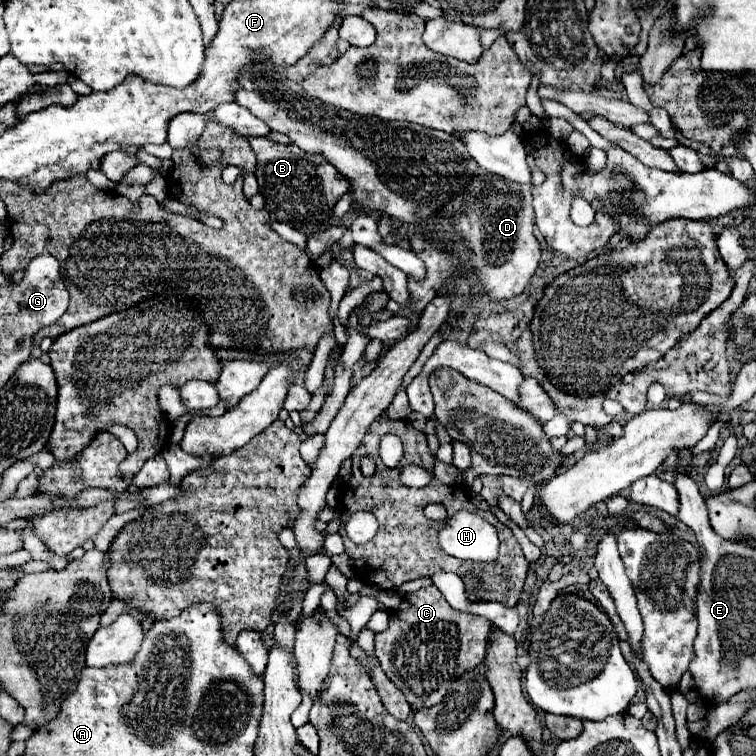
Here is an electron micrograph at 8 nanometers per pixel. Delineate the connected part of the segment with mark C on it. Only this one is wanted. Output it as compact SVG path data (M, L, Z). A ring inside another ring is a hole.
M431 585L405 595L399 609L389 617L389 629L375 635L375 655L413 709L433 707L443 699L451 681L485 659L489 633L491 623L485 617L455 611L441 591Z

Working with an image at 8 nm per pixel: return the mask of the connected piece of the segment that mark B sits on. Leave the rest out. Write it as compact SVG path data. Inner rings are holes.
M249 137L249 143L257 155L255 177L259 181L259 193L265 197L265 209L271 219L291 225L293 229L303 229L307 225L327 223L333 215L333 207L341 195L349 191L349 181L337 173L319 155L309 155L297 145L281 145L267 137Z

